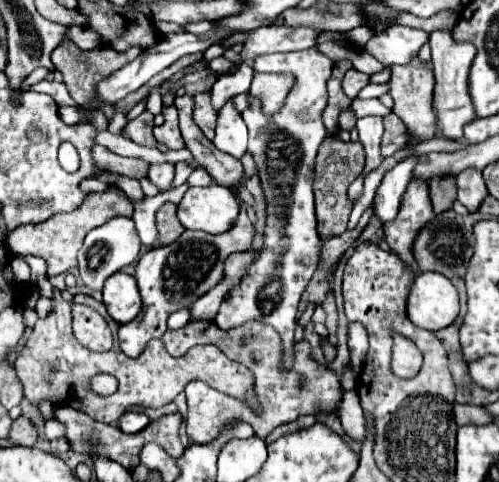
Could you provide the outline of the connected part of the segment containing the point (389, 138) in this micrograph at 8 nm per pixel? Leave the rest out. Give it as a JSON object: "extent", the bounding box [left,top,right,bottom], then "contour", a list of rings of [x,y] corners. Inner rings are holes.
{"extent":[382,112,406,156],"contour":[[[392,112],[388,116],[384,116],[384,136],[382,136],[382,154],[384,156],[392,156],[394,152],[398,152],[400,148],[404,148],[406,144],[406,128],[402,124],[402,120],[398,120],[398,116],[394,116]]]}

